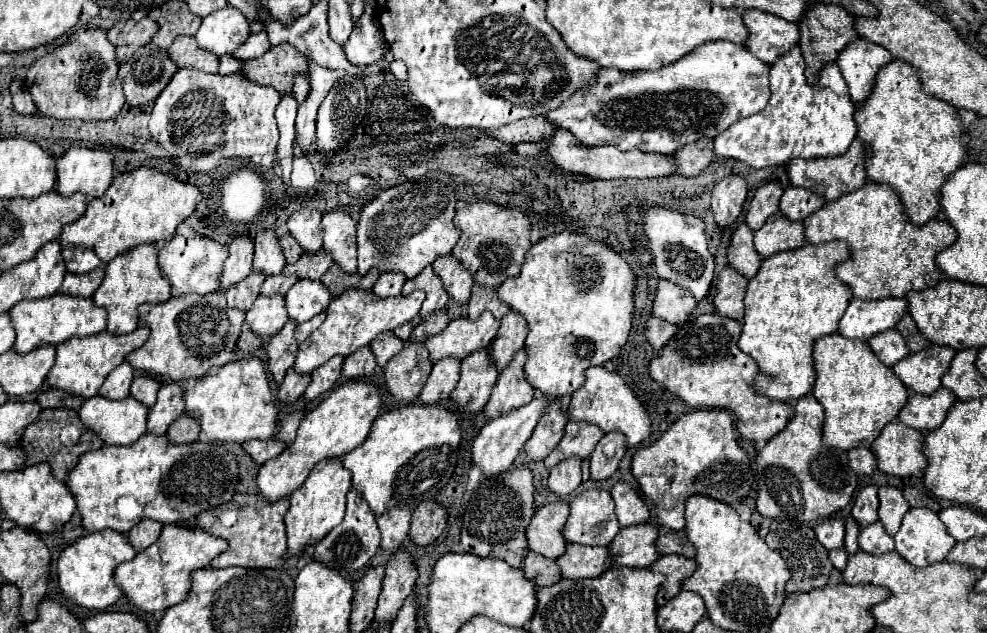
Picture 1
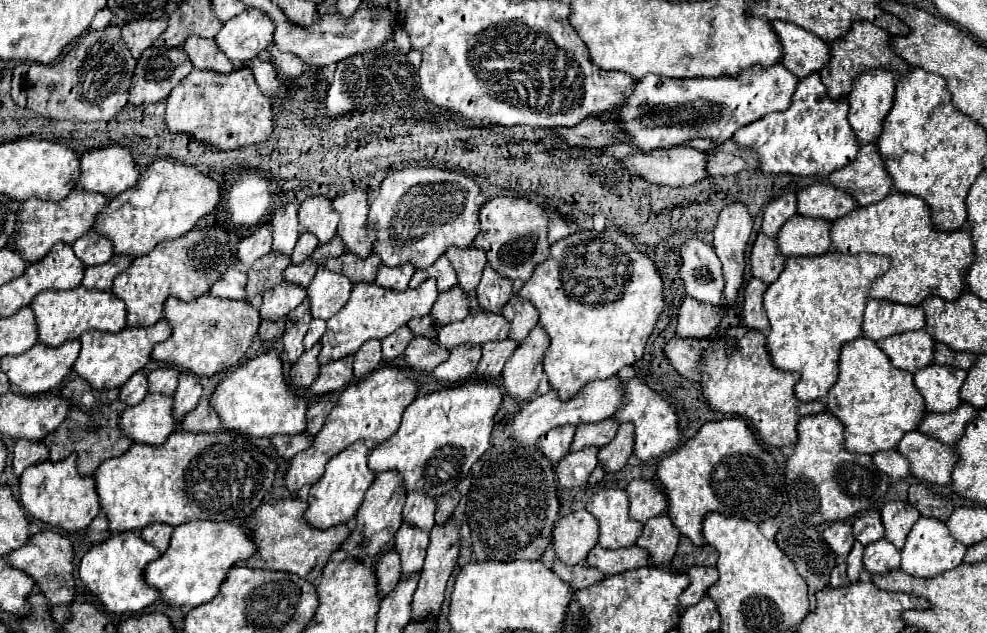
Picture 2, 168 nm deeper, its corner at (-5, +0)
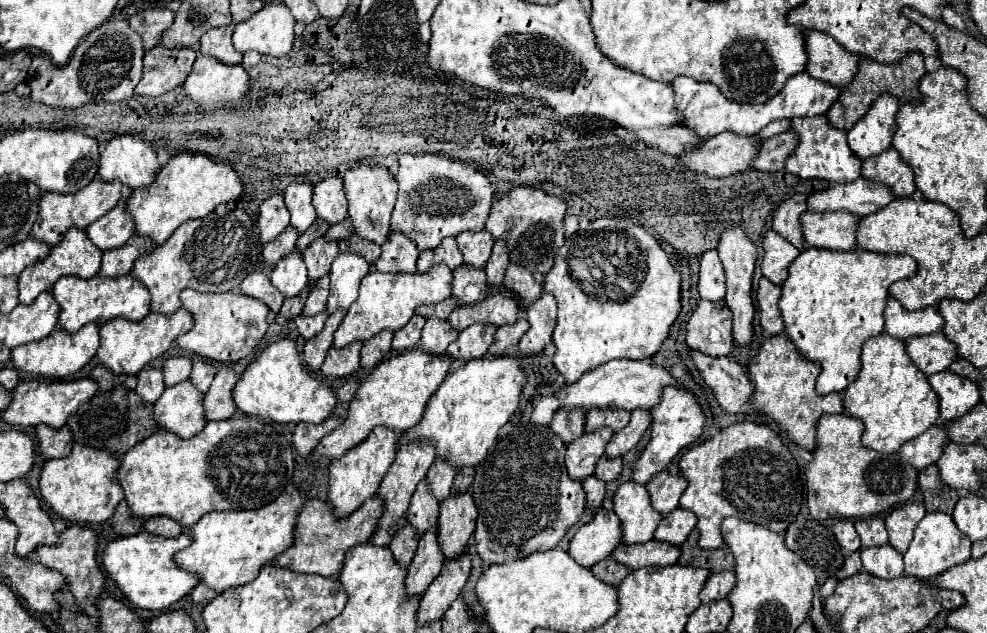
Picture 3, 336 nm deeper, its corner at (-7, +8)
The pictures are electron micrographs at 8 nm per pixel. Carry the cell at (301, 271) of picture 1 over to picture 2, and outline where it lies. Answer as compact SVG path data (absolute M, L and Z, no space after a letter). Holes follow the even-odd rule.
M335 236L333 240L329 240L329 242L325 242L325 244L319 244L319 246L315 248L315 252L313 252L311 258L313 258L319 266L325 266L325 260L327 260L327 258L341 256L343 250L345 250L343 242L339 240L339 236Z

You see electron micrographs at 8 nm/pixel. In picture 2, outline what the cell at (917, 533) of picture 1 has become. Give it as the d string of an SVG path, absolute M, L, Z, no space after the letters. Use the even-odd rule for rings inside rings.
M921 516L913 524L913 528L907 536L905 548L901 550L901 570L907 572L909 576L915 576L915 578L933 578L937 574L957 568L963 562L965 552L967 552L967 548L951 536L945 522Z

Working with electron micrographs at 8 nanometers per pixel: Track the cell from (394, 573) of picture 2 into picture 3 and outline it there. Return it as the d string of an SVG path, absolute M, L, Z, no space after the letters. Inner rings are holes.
M405 524L391 540L389 544L389 550L393 552L395 556L395 562L401 566L401 568L407 568L415 556L415 550L417 550L417 542L419 542L419 536L415 534L415 528Z

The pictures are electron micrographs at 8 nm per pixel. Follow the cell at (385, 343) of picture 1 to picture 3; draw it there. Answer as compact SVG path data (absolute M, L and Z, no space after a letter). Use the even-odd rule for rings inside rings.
M413 316L401 330L395 330L395 332L393 332L391 348L393 348L395 352L403 352L403 350L415 348L417 342L419 342L423 324L425 324L425 318L423 318L423 316Z

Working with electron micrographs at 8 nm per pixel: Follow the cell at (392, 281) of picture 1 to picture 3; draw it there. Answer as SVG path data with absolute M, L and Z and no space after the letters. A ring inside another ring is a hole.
M391 232L387 242L381 246L381 256L375 262L375 268L379 272L417 272L415 262L419 256L419 250L415 244L405 238L401 232Z

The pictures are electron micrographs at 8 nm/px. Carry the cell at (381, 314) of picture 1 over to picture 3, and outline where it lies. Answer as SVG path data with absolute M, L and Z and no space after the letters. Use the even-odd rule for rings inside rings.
M435 264L425 274L383 274L383 272L369 272L367 278L361 280L359 298L349 306L343 322L339 324L333 340L333 348L343 348L353 340L367 340L377 332L389 328L399 330L403 328L409 318L413 316L417 306L423 304L437 304L451 296L451 278L453 274L445 264Z

